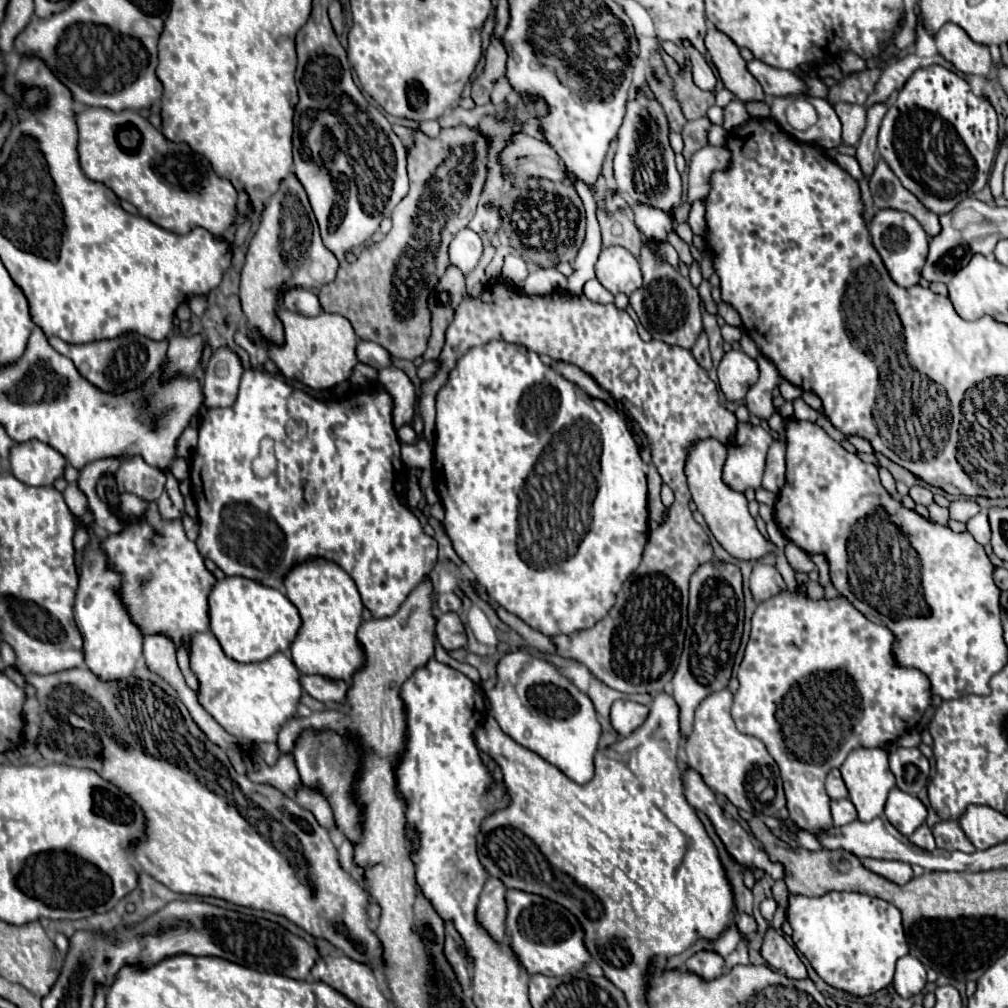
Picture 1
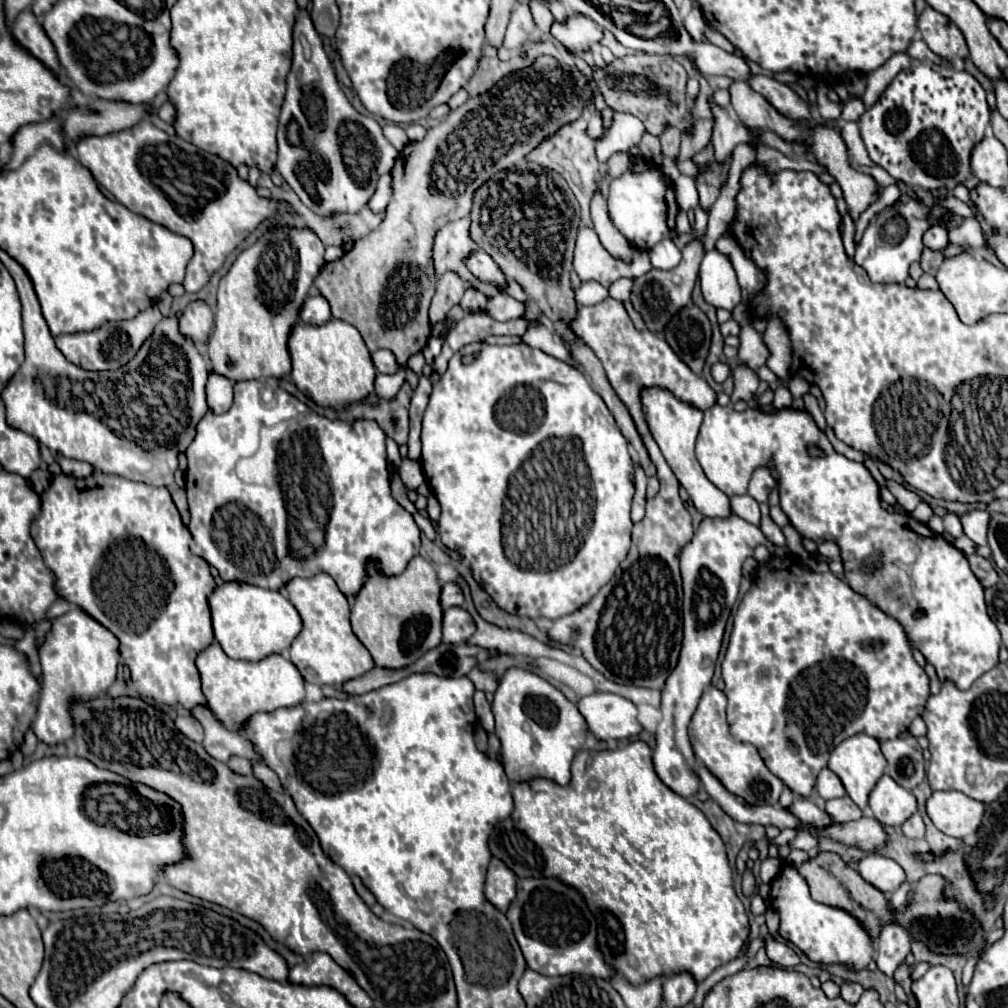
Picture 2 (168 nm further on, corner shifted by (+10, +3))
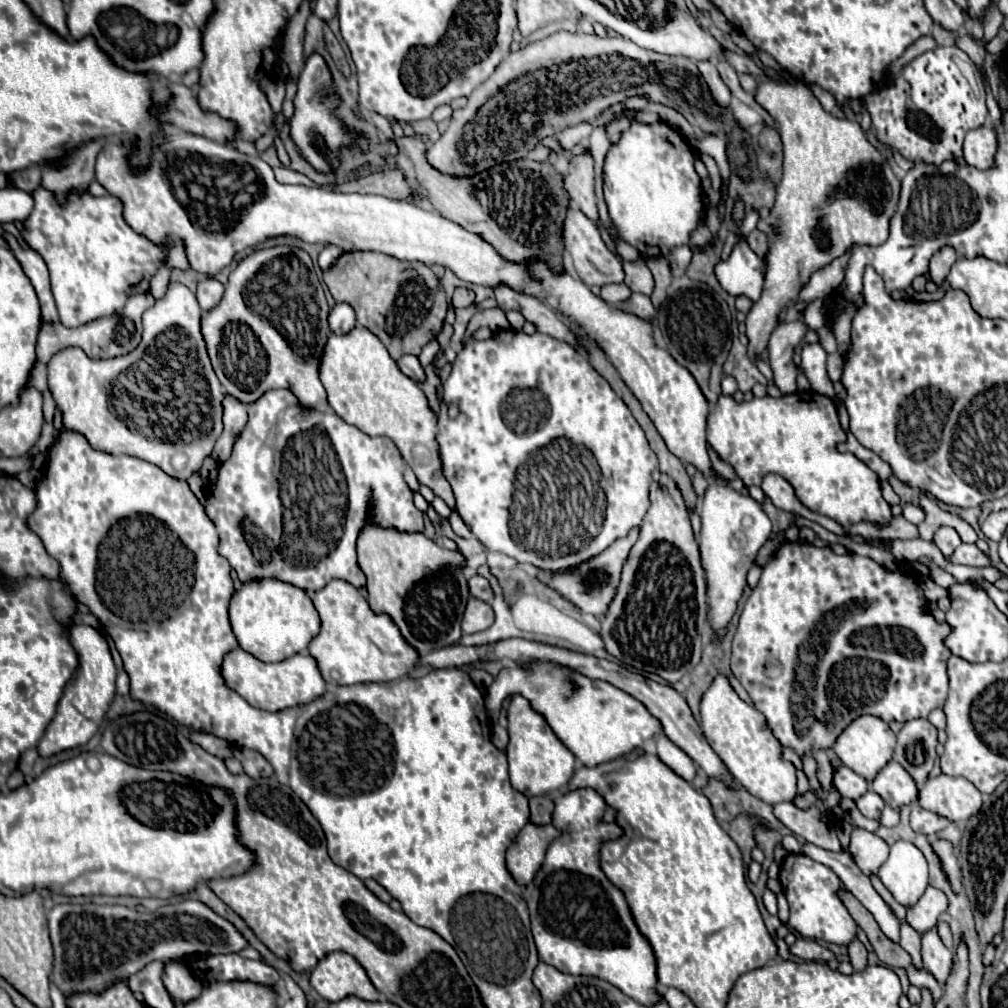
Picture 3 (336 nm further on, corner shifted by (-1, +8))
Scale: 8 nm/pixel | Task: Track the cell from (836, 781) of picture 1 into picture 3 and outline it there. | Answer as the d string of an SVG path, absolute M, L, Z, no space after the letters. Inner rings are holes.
M842 763L834 769L834 787L842 797L850 797L850 799L858 799L862 793L868 791L866 779L862 779Z

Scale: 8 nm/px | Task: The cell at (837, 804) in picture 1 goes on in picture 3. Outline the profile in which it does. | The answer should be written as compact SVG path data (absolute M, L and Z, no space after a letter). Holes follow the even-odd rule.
M874 791L864 793L860 799L856 799L856 807L860 809L860 813L868 819L878 819L880 811L884 809L884 801L882 797L878 797Z

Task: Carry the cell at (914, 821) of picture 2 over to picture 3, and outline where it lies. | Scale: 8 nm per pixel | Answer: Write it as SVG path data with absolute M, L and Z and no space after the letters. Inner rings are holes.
M918 803L912 805L912 813L910 813L910 825L914 831L924 833L924 835L934 835L938 831L942 831L950 821L946 821L944 817L922 809Z

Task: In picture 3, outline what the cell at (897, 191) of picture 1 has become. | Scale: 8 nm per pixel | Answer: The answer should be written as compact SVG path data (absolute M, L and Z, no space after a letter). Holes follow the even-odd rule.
M944 245L930 259L930 279L936 281L936 283L942 283L946 279L946 275L948 275L954 261L956 261L956 251L950 245Z

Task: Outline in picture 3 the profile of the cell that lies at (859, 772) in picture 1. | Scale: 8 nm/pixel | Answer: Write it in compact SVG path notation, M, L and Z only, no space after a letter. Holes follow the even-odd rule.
M860 717L842 731L838 741L834 743L834 751L846 767L850 767L854 773L872 783L872 779L880 773L880 769L884 769L886 763L892 761L894 745L896 745L896 735L888 727L888 723L884 723L878 717Z

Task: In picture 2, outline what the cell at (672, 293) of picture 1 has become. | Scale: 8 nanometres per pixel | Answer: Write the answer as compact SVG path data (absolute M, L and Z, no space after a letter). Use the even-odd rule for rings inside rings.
M693 238L693 240L689 240L685 244L683 260L679 262L679 266L675 266L673 270L667 270L667 272L651 268L647 274L637 278L633 294L631 294L631 302L633 302L635 310L641 312L641 316L645 318L645 324L647 324L647 328L651 332L661 332L667 326L667 322L671 320L671 316L691 300L691 290L695 286L703 254L705 254L703 240L701 238Z

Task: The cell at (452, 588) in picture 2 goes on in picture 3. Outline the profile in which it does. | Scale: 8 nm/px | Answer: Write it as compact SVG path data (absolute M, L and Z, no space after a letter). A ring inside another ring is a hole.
M474 575L474 577L468 579L468 589L470 589L472 597L476 597L480 601L486 601L486 603L492 601L492 589L490 589L488 579L484 579L480 575Z

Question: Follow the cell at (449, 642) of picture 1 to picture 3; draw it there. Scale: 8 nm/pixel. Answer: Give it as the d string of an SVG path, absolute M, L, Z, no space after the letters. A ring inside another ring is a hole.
M470 597L466 611L464 611L464 617L462 617L462 633L468 633L468 635L478 633L478 631L488 629L492 623L494 623L492 607L484 601Z

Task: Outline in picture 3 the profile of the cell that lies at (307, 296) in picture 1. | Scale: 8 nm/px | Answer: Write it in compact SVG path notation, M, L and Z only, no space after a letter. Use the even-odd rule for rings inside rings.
M336 303L336 307L330 311L328 315L328 325L334 333L342 335L348 333L354 325L356 325L356 317L354 317L354 309L348 303Z

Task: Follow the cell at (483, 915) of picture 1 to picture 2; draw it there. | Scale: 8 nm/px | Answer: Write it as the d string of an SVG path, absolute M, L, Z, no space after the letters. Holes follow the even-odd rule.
M493 858L487 870L487 882L485 882L485 896L491 904L495 904L501 912L507 910L511 900L515 898L517 890L517 878L499 862L499 858Z

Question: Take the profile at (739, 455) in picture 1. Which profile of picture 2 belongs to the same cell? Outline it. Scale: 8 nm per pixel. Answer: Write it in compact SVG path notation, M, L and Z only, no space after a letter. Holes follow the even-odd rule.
M715 404L705 410L699 438L695 442L695 456L705 476L727 496L745 494L755 468L775 468L779 478L781 508L789 516L791 524L805 538L815 540L817 544L825 540L835 540L839 544L845 564L845 578L851 588L865 594L875 606L895 616L903 624L911 644L917 646L925 660L935 666L941 680L949 678L957 684L957 688L967 690L981 674L999 664L999 630L987 614L983 586L971 572L965 554L911 516L883 510L879 486L871 472L861 462L849 460L835 452L807 410L781 408L763 412L761 408L747 408L737 412L731 406ZM809 446L821 448L823 456L811 456L807 450Z

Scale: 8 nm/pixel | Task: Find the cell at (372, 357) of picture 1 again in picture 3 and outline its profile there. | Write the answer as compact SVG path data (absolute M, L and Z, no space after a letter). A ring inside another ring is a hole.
M402 355L396 363L398 363L400 371L406 377L410 377L412 381L424 381L424 369L422 369L418 357L414 357L414 355Z

